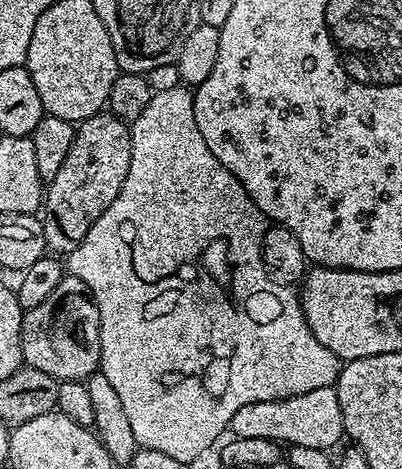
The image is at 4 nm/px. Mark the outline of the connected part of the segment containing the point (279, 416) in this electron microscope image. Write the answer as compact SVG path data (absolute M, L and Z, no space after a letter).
M332 385L282 401L246 404L234 415L228 431L234 439L270 439L282 445L312 447L324 452L332 450L345 436L344 416L338 405L336 388Z

